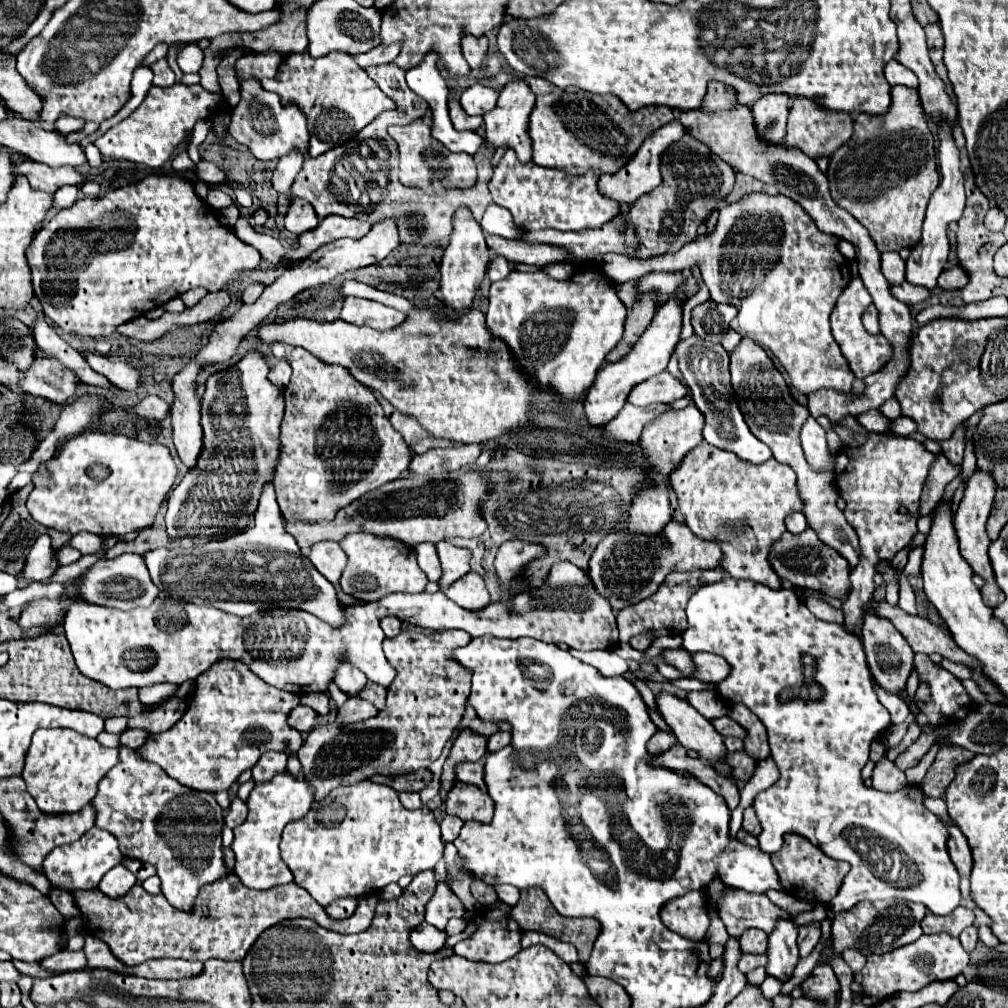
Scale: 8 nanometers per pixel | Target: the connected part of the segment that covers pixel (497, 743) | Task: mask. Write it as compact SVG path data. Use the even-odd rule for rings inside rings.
M497 731L495 735L489 737L489 743L487 743L487 751L499 751L503 747L507 747L511 741L511 735L505 733L505 731Z

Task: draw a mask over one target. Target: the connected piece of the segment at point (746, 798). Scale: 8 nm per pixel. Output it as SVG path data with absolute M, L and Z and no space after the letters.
M771 755L759 761L752 778L744 784L740 789L740 802L739 805L731 811L731 820L729 825L729 833L731 837L737 835L737 831L741 829L741 813L744 810L752 806L755 796L769 788L779 778L779 771Z

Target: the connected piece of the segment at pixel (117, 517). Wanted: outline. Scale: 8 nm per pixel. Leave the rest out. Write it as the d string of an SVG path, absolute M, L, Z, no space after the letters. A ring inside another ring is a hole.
M87 431L83 437L69 439L57 457L43 463L35 475L33 493L27 499L27 509L35 521L45 527L69 531L89 531L95 535L125 535L153 525L161 501L175 483L177 467L169 449L159 443L143 443L115 433ZM91 465L105 465L111 473L105 481L95 481L87 475ZM43 469L51 469L47 479Z

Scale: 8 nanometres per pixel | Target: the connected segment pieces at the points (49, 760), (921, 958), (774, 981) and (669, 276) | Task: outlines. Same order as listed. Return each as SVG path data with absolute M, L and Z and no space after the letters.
M39 729L33 735L21 777L43 813L75 813L95 797L97 783L117 763L119 749L105 749L95 739L71 729Z
M937 933L937 935L921 935L915 943L907 947L899 947L885 955L867 957L867 967L855 973L851 983L853 1001L865 1005L877 1005L879 1001L899 993L899 991L919 991L923 985L931 981L955 979L969 963L969 953L961 947L959 939Z
M767 975L767 979L761 983L761 991L767 995L767 999L773 999L777 993L781 993L783 985L785 985L785 981L781 981L773 975Z
M649 273L649 275L639 279L637 291L639 293L655 291L657 293L657 305L661 305L663 301L669 299L671 293L677 291L679 285L681 285L681 275L677 275L677 273Z

